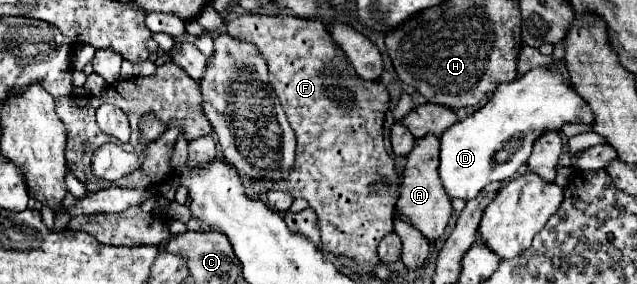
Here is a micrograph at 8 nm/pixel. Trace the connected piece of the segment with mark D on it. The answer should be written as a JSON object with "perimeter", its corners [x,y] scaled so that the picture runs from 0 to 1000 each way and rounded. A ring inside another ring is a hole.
{"perimeter":[[[840,239],[815,282],[783,303],[758,380],[695,465],[689,585],[692,648],[705,697],[739,704],[765,648],[802,627],[815,585],[827,570],[837,500],[856,458],[881,458],[887,430],[931,437],[931,423],[922,359],[887,296],[881,261]],[[780,535],[790,535],[790,570],[780,570]]]}

